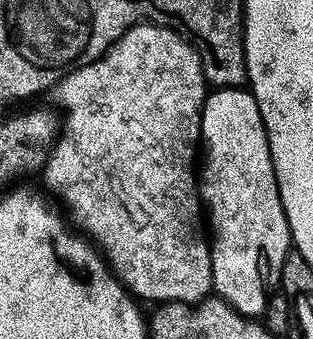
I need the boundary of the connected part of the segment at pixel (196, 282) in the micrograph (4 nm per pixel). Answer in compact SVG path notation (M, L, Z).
M153 22L131 25L100 58L88 63L87 66L79 66L64 73L53 90L53 94L59 97L59 106L64 110L64 114L62 112L61 129L58 131L58 137L55 139L41 173L41 179L47 185L46 193L48 195L56 194L63 201L62 209L65 211L70 225L94 243L99 253L106 258L111 273L127 287L128 291L136 299L148 298L151 304L164 302L194 304L208 297L213 290L211 285L211 242L208 231L205 229L205 210L201 205L197 185L197 151L201 146L199 125L203 115L203 102L207 99L208 93L209 83L203 74L203 59L200 58L198 50L178 29L167 24Z

